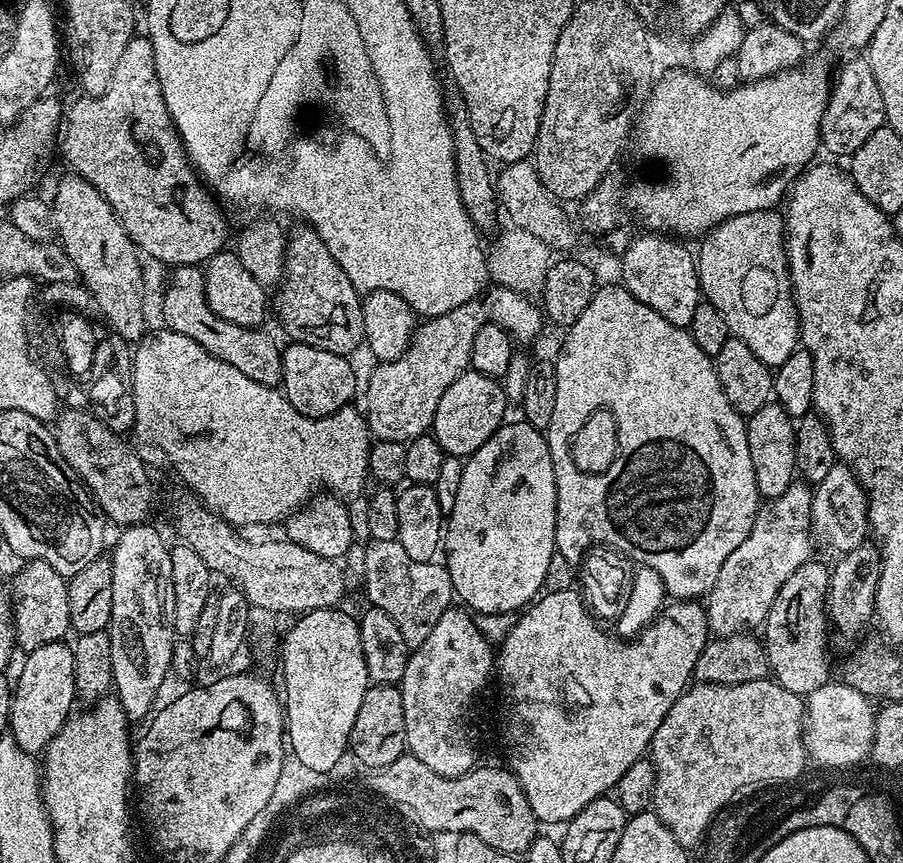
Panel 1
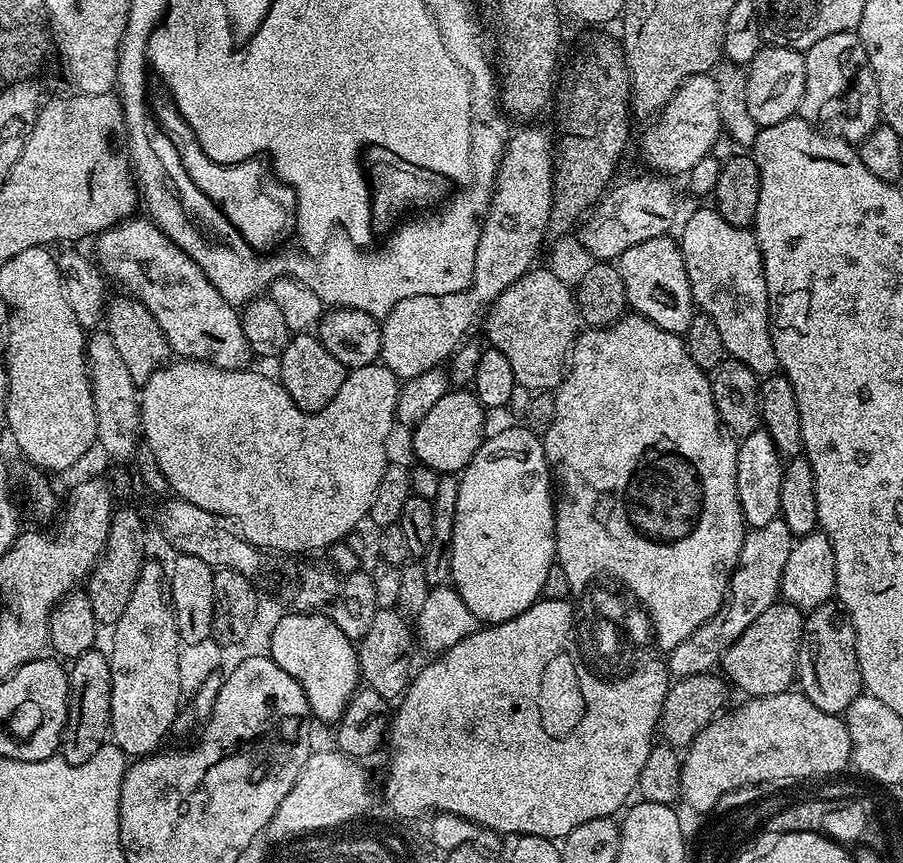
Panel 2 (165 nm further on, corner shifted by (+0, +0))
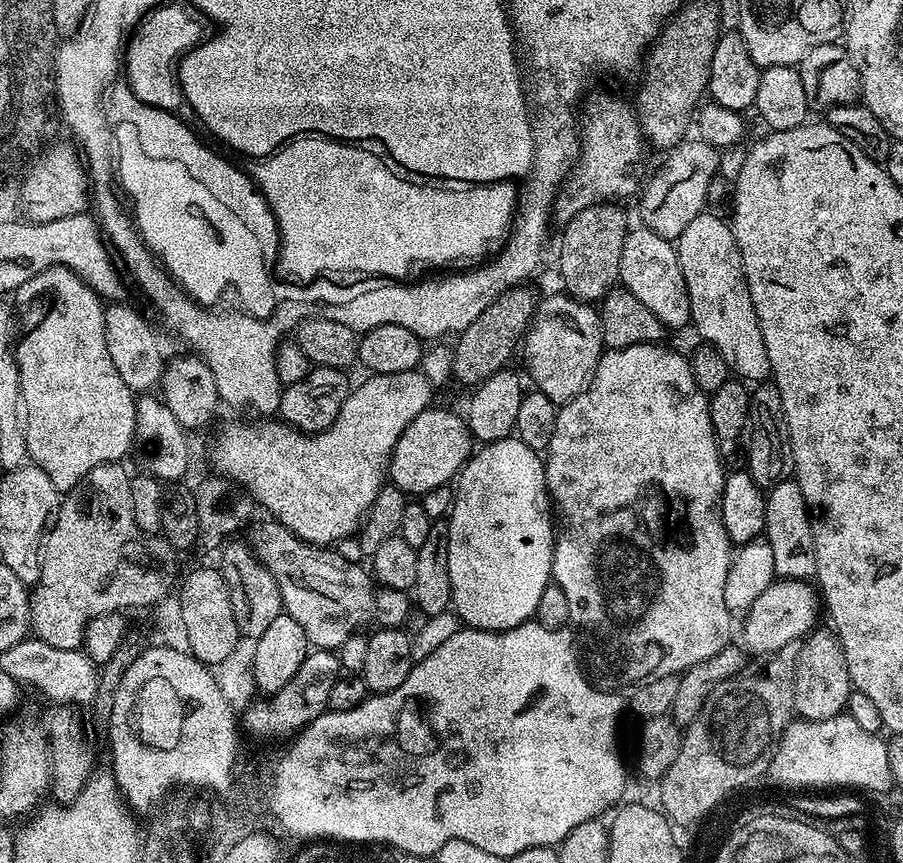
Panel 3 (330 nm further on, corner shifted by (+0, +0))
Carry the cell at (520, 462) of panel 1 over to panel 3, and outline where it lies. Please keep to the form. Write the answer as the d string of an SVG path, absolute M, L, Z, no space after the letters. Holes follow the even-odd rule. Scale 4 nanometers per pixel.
M515 438L493 440L485 443L481 450L473 451L468 463L460 470L458 483L454 488L452 511L448 522L448 565L450 566L450 586L452 587L451 607L455 615L469 628L481 628L484 632L505 632L519 624L531 621L536 614L538 598L542 598L542 590L552 580L552 546L554 543L554 509L548 495L548 483L544 477L544 460L541 453L530 450L526 442Z

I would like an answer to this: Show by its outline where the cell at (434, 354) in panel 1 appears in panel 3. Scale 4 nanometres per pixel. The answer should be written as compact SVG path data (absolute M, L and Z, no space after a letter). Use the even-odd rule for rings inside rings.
M571 295L565 299L548 300L546 304L537 303L522 339L523 350L528 376L536 383L533 384L535 391L546 394L546 398L558 406L569 404L588 383L605 351L600 318L587 308L572 303Z

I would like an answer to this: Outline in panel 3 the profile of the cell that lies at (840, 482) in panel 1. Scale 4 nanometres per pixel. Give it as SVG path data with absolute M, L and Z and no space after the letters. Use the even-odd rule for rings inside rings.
M777 579L766 590L762 590L762 594L758 594L754 606L743 617L743 647L749 653L752 651L779 654L782 646L803 641L804 637L817 627L816 615L821 615L821 612L821 597L808 580Z

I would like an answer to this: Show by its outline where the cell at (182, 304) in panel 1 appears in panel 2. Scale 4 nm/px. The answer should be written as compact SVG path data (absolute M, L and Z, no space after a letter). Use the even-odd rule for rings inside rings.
M129 218L95 237L94 260L100 271L109 281L117 280L127 295L139 300L146 306L146 310L150 310L150 314L154 314L154 322L162 326L169 349L177 357L202 360L226 370L247 369L251 365L248 363L254 360L254 353L244 333L244 321L237 305L224 298L208 280L206 273L199 268L198 262L192 261L150 219L140 219Z

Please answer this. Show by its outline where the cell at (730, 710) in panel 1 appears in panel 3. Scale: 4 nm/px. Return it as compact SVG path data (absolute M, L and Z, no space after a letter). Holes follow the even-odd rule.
M841 714L825 720L793 719L784 727L781 734L784 744L781 744L780 755L776 757L775 773L783 780L791 783L828 783L840 781L840 783L867 784L871 790L879 789L887 784L887 761L884 758L884 749L877 743L879 735L867 732L861 721L851 714Z

